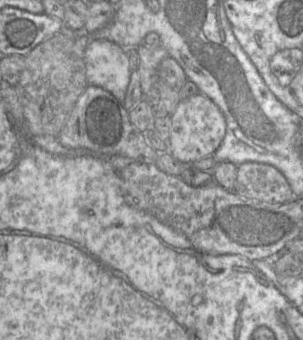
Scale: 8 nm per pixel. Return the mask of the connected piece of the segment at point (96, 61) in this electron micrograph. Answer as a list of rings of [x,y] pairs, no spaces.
[[[91,40],[84,51],[84,62],[88,85],[107,90],[121,103],[131,76],[125,49],[108,40]]]

